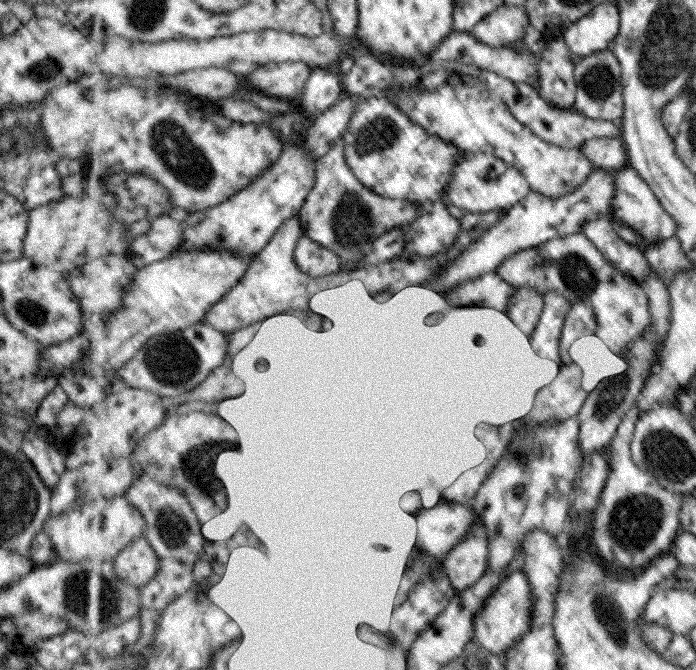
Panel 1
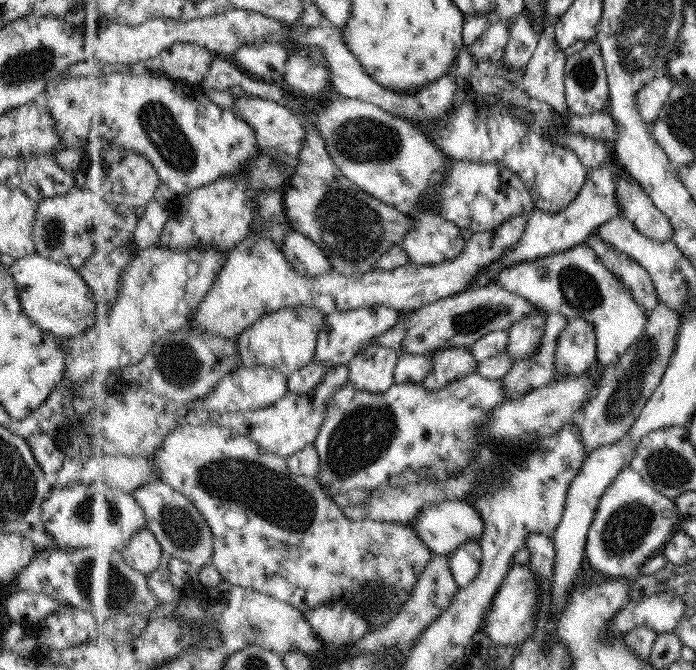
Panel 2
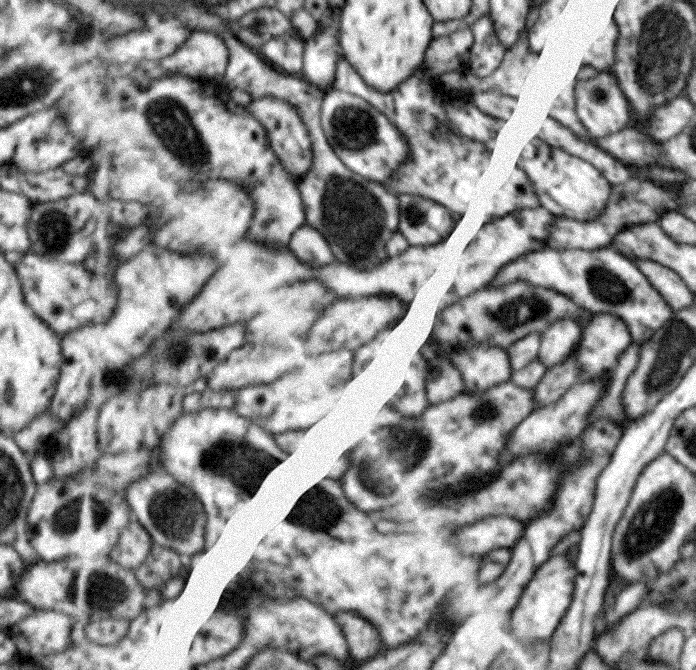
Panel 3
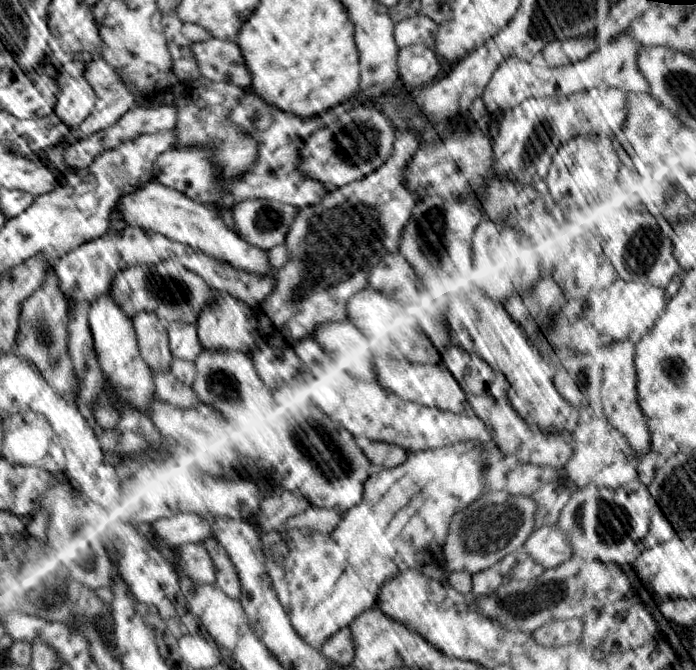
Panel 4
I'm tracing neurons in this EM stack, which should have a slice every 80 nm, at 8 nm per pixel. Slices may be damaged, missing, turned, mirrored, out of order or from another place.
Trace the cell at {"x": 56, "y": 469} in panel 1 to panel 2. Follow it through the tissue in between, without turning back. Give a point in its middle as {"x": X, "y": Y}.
{"x": 44, "y": 448}

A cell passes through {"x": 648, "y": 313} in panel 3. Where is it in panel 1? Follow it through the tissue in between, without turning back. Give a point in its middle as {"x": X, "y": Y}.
{"x": 573, "y": 265}

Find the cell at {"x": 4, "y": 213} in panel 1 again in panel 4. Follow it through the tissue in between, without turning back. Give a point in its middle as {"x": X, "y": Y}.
{"x": 692, "y": 237}

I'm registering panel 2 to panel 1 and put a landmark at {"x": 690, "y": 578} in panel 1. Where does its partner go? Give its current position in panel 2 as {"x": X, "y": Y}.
{"x": 676, "y": 575}

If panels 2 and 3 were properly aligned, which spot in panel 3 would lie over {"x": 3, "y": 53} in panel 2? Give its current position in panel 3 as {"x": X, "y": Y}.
{"x": 14, "y": 69}

